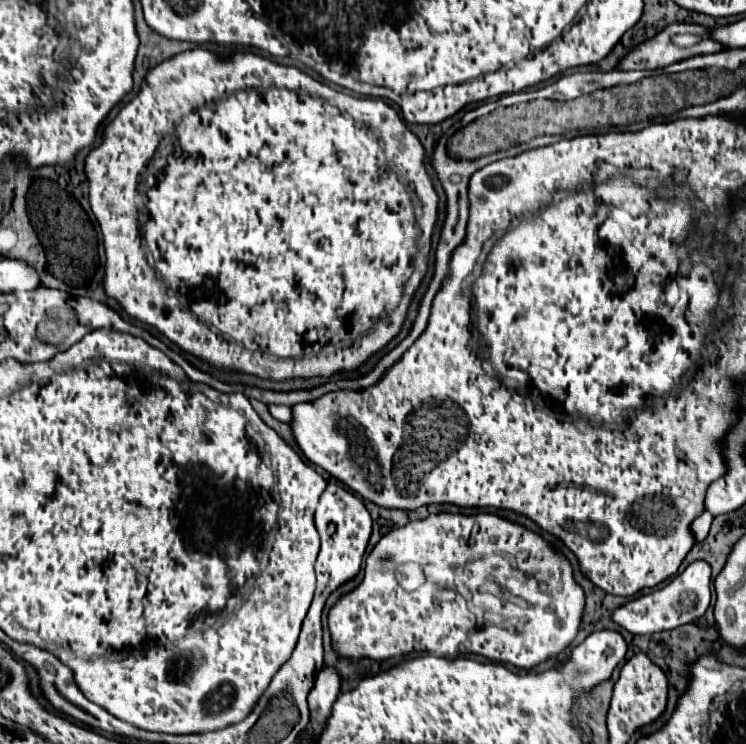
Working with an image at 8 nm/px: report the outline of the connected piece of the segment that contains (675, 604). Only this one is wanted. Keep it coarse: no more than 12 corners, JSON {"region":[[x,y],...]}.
{"region":[[695,561],[663,589],[613,613],[629,633],[697,621],[711,601],[711,565]]}

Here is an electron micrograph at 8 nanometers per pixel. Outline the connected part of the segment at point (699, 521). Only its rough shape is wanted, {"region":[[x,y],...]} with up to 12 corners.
{"region":[[703,513],[693,521],[691,529],[697,541],[709,533],[711,513]]}

